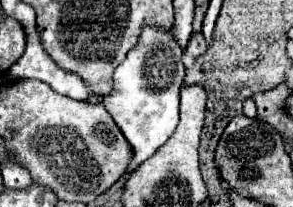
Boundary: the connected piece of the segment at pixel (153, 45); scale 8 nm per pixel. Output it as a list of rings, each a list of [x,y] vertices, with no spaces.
[[[142,29],[142,39],[126,61],[114,71],[114,91],[102,99],[102,105],[112,115],[126,141],[132,147],[132,161],[126,171],[138,169],[150,159],[174,133],[178,125],[178,91],[184,83],[184,65],[180,61],[182,49],[170,31]]]

